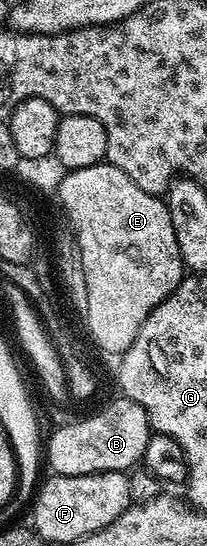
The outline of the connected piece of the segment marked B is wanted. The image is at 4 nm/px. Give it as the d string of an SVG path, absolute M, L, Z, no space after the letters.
M118 397L119 420L109 420L109 424L95 424L93 434L65 434L59 436L50 433L47 438L47 462L50 471L63 476L83 476L112 470L132 471L145 457L147 440L151 436L151 427L147 412L138 402Z

